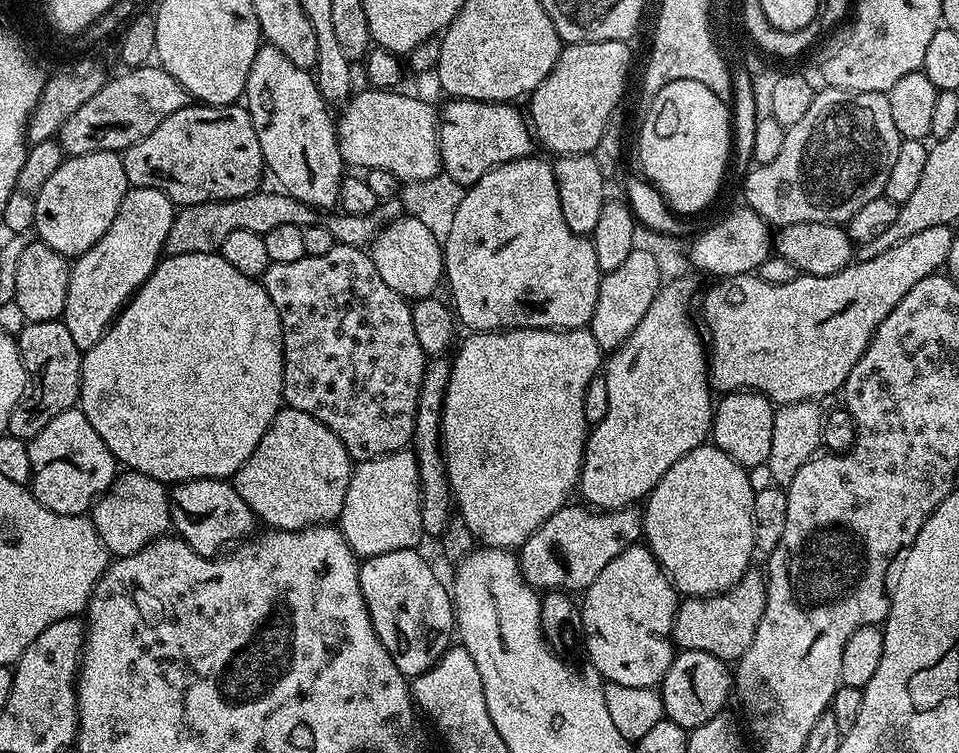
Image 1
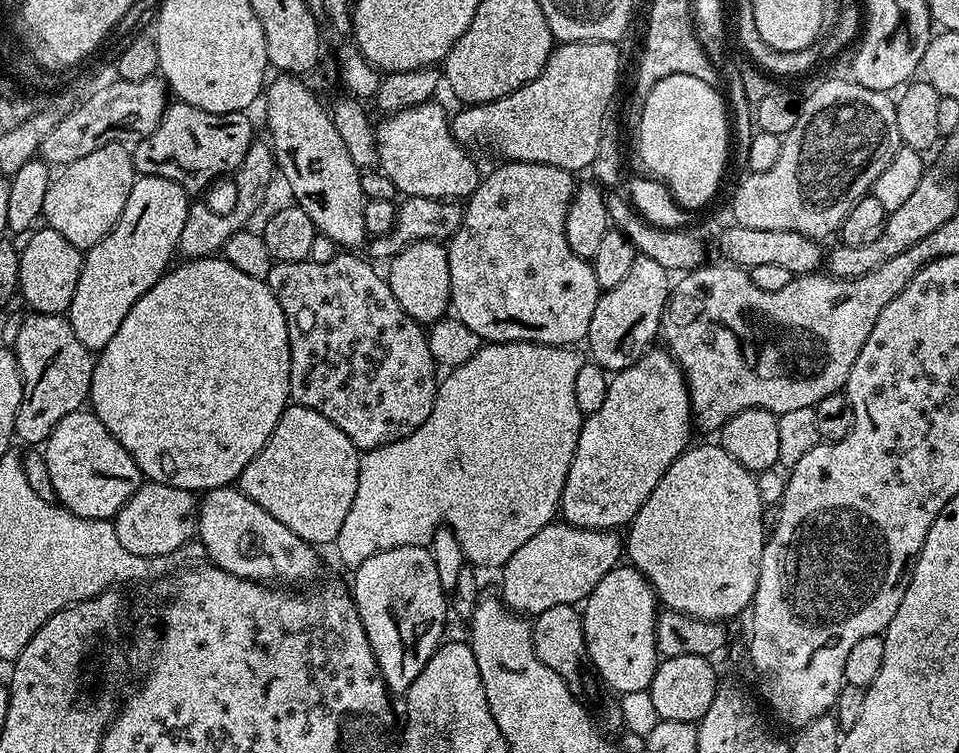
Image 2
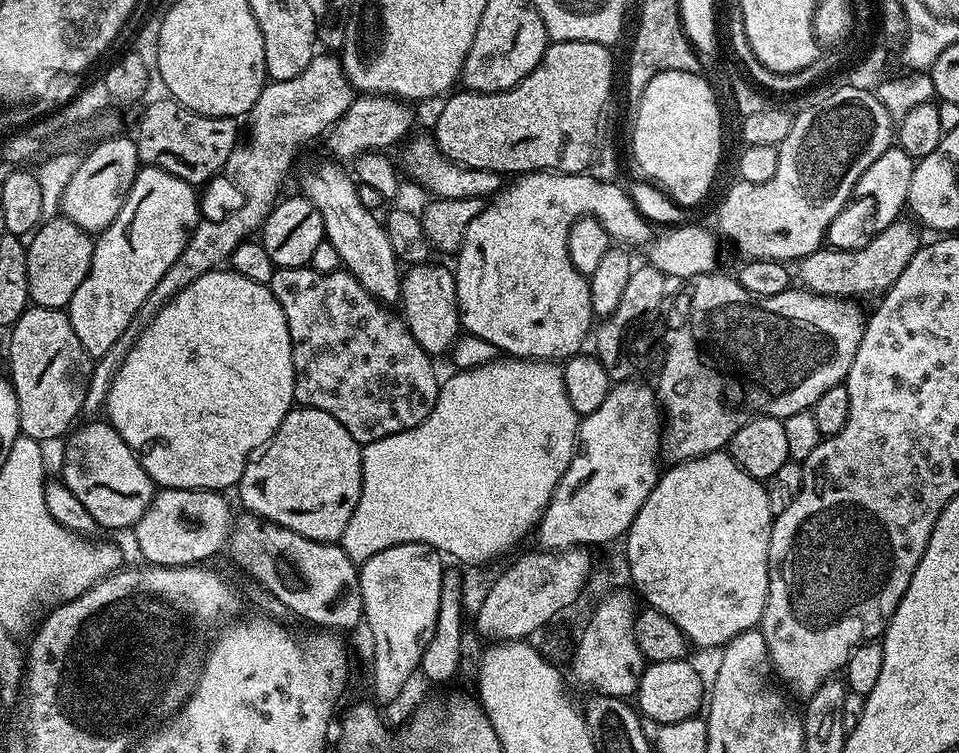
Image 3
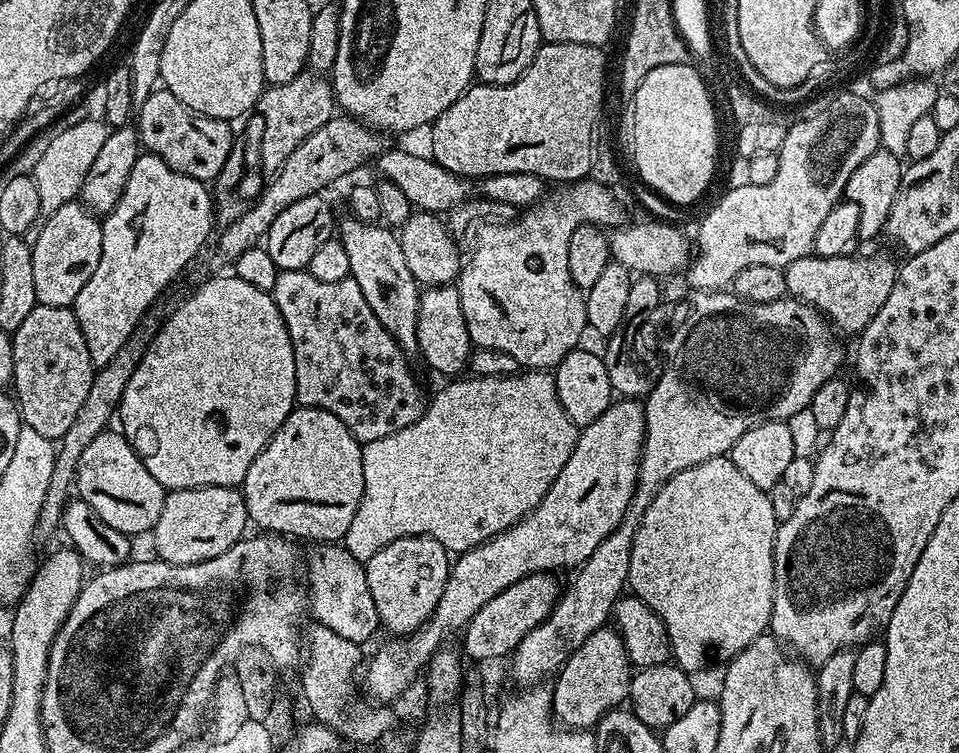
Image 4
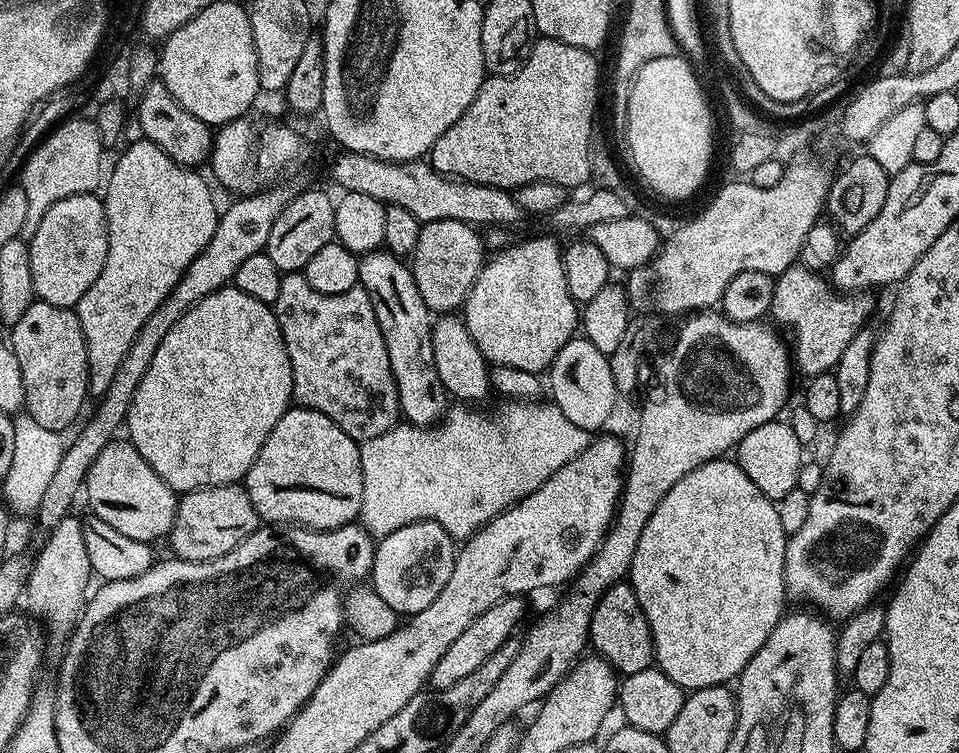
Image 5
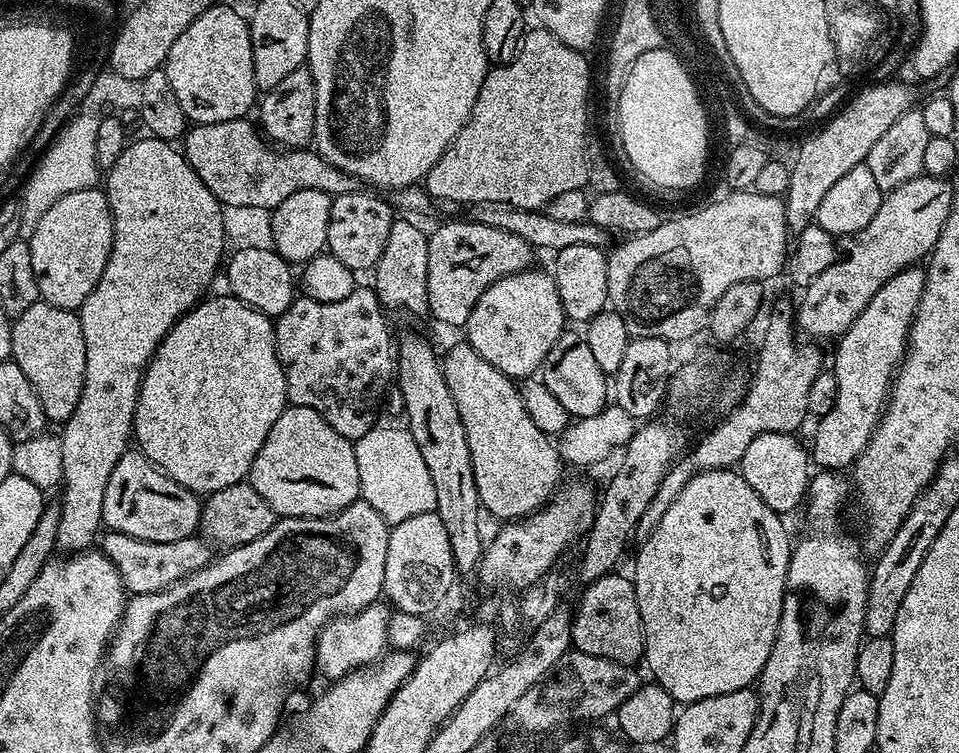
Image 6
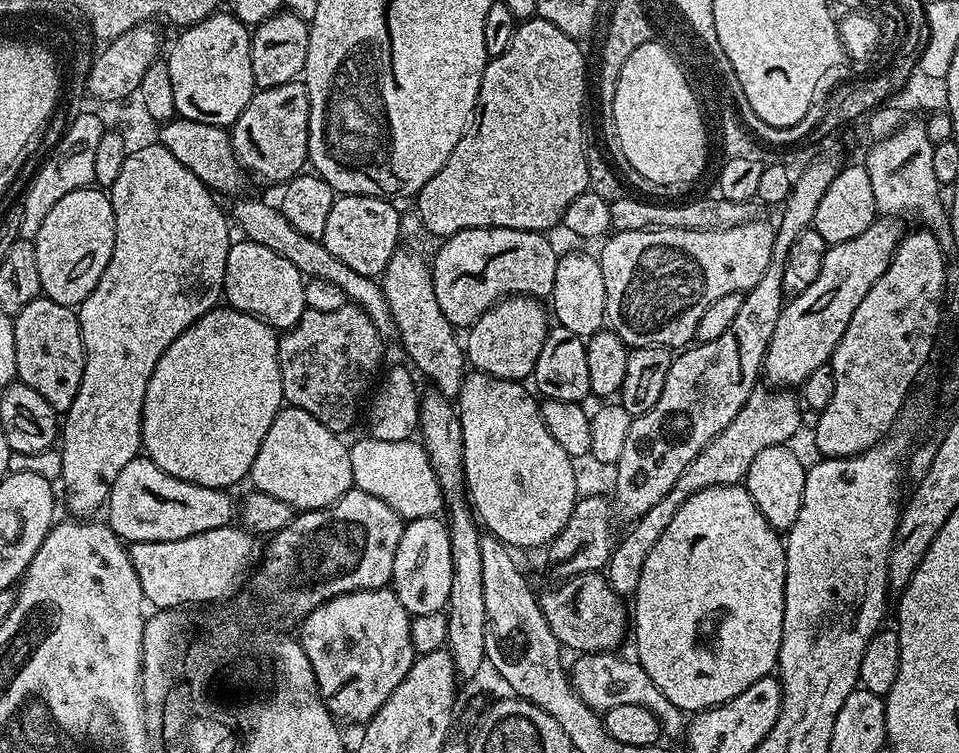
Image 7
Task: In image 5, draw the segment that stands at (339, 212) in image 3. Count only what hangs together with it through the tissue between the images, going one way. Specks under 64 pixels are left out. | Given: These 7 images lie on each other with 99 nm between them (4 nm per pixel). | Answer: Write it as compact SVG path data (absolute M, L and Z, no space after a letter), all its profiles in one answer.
M377 250L363 253L359 261L359 287L370 294L374 318L378 318L386 354L390 354L390 370L394 370L394 382L398 386L400 415L419 428L433 427L444 419L450 407L449 394L442 386L442 378L438 378L438 366L434 366L434 314L426 302L422 302L411 267L401 257L387 250Z

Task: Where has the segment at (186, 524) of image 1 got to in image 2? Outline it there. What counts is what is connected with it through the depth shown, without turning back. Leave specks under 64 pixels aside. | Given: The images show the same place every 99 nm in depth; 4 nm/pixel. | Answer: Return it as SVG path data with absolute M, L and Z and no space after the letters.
M229 486L227 488L211 488L209 492L203 493L198 500L198 511L196 513L196 530L199 543L203 544L208 551L208 560L222 570L226 570L235 576L241 576L247 580L258 580L271 582L276 586L291 585L291 580L304 580L316 567L320 560L316 557L317 549L298 538L294 530L282 526L274 514L266 514L258 502L254 502L239 487Z

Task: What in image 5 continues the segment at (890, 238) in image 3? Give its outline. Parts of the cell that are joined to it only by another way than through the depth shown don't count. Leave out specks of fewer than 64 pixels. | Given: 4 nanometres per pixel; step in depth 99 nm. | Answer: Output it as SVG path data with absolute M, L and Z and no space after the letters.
M799 262L775 277L775 282L770 316L777 320L775 323L781 329L789 328L796 335L790 340L795 371L799 375L801 372L804 378L833 371L846 346L850 346L860 329L869 323L868 319L872 316L871 295L868 292L841 294L821 273L812 272Z

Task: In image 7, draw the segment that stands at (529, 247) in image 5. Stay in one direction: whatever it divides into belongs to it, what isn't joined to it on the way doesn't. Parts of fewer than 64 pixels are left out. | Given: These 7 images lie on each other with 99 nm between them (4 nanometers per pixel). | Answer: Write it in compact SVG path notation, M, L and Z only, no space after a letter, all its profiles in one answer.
M510 296L500 300L476 324L467 329L466 360L477 372L489 372L500 380L527 381L532 375L534 366L538 362L538 354L542 354L542 346L546 342L550 331L550 316L539 299L530 296Z

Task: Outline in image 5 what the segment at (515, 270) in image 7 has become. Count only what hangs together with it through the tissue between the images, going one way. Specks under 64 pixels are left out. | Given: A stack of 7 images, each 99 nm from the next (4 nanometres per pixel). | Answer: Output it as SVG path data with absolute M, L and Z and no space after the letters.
M439 220L429 224L421 224L416 248L410 257L410 267L414 274L414 282L418 286L418 294L422 294L422 302L433 314L452 314L468 299L468 291L474 286L478 274L484 269L486 255L484 244L475 227L457 220Z

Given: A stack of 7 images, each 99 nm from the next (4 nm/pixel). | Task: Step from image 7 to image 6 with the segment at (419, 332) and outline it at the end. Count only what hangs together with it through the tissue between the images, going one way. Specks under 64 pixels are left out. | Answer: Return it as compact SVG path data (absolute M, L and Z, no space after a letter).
M393 219L390 234L386 238L386 250L378 258L374 275L374 291L385 309L397 308L400 312L409 312L412 316L425 315L428 312L428 291L426 290L426 266L430 262L428 249L429 233L423 232L416 224L408 220Z

